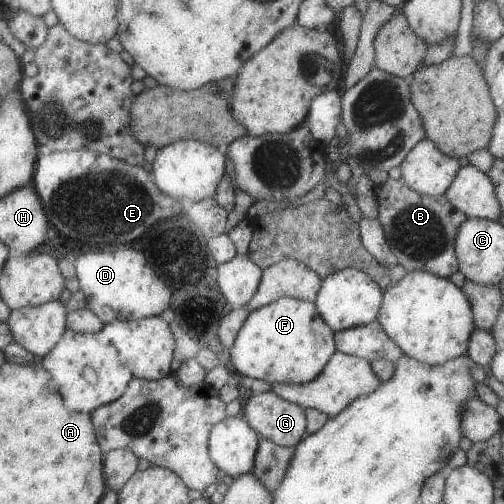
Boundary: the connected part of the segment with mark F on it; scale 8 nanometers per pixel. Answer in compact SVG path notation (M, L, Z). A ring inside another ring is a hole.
M282 297L249 311L230 349L230 360L242 377L301 385L314 380L336 351L335 332L320 316L315 303Z

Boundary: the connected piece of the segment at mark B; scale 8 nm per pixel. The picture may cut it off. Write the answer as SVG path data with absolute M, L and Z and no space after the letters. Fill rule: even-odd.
M389 178L376 190L376 196L379 210L377 219L384 227L392 252L407 272L426 271L447 279L458 272L455 240L460 225L468 218L446 198L445 194L420 194L413 191L404 179Z

